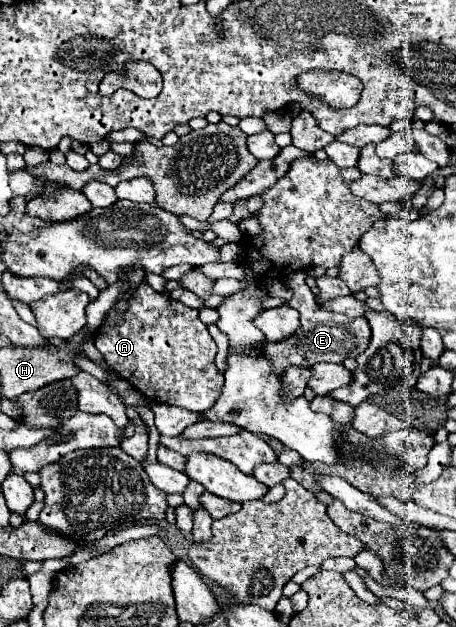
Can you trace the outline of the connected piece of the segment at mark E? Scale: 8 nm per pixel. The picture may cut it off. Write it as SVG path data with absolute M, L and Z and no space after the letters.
M304 270L290 273L290 277L286 277L286 285L294 291L294 297L290 299L290 305L300 313L300 329L296 331L296 335L270 343L264 341L262 347L258 347L258 351L272 361L272 369L274 373L284 373L288 369L288 365L296 365L296 367L312 367L316 363L328 361L328 363L342 363L346 357L356 357L360 355L368 341L370 341L370 327L368 321L362 317L352 319L340 313L332 313L326 311L322 307L312 305L312 293L310 287L304 283L306 273Z

